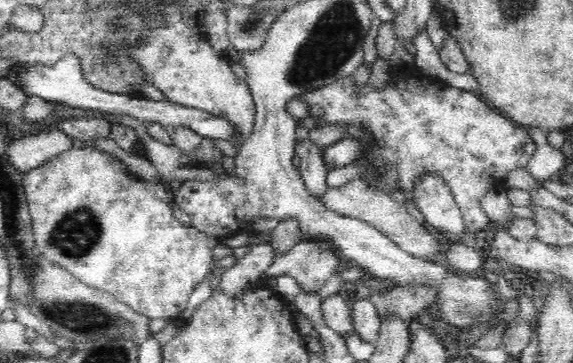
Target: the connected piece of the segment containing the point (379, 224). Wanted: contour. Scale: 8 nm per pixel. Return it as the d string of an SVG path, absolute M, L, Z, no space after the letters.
M358 175L351 181L339 185L339 187L327 187L319 200L320 205L331 213L338 213L349 219L358 219L374 227L379 233L390 239L401 251L409 255L431 259L431 261L441 255L438 240L425 226L421 225L417 219L407 212L405 204L401 204L397 198L389 196L385 192L385 188L373 186L365 176Z

